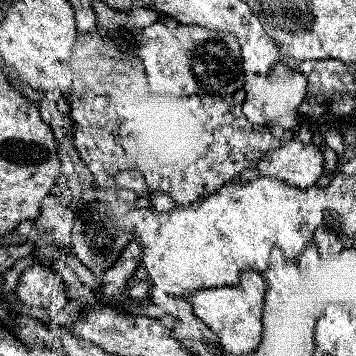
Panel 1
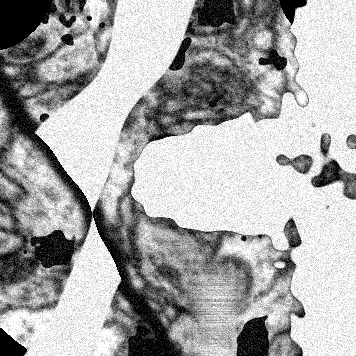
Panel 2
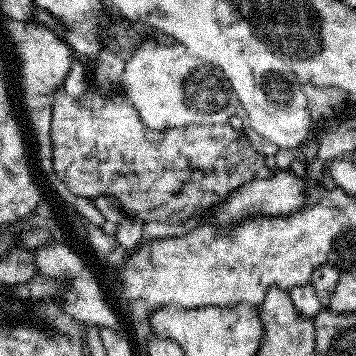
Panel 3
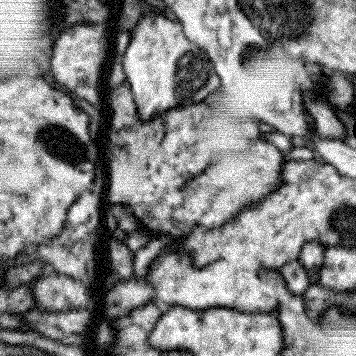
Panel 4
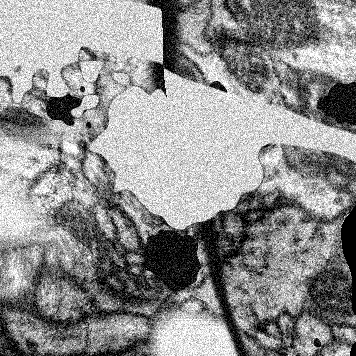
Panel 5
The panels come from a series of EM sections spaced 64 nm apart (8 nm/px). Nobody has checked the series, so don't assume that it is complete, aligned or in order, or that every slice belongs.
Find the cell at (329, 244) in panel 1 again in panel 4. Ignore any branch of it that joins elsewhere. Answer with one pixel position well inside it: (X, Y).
(312, 256)

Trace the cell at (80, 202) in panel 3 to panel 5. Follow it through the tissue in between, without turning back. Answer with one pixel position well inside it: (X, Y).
(106, 226)

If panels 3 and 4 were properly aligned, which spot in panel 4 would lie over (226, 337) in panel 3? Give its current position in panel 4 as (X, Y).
(241, 336)

